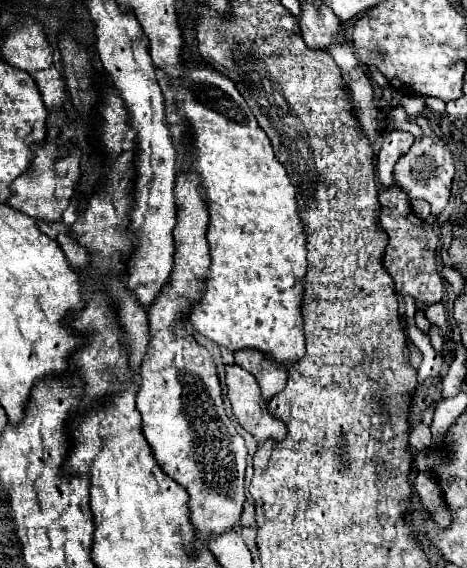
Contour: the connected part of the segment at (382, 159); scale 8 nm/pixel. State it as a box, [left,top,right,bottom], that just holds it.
[377,130,413,188]

